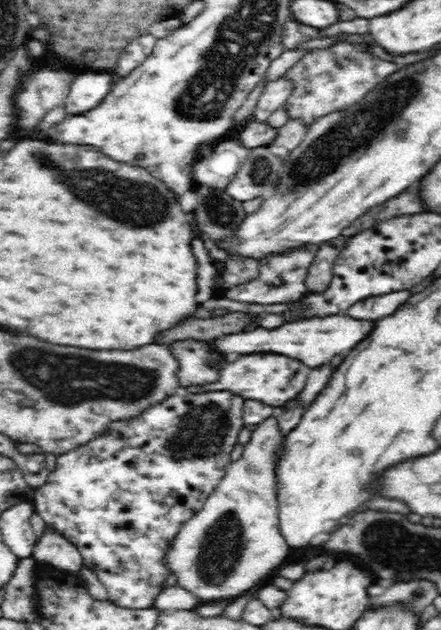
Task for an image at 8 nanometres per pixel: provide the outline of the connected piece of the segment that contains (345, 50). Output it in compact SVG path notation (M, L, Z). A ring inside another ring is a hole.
M345 32L334 39L336 41L328 47L306 50L281 77L286 84L291 85L288 99L281 105L288 117L287 121L297 121L306 133L321 117L342 112L362 102L378 84L399 70L399 66L394 62L374 55L374 43L370 41L354 43L348 39L348 33Z

